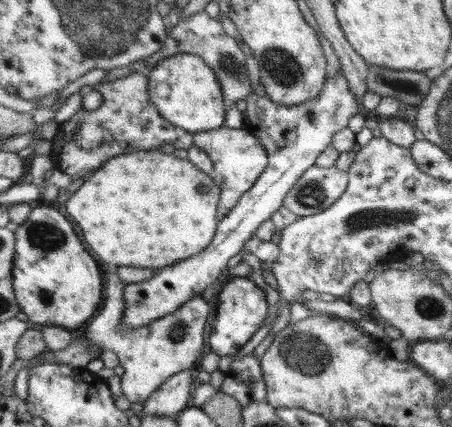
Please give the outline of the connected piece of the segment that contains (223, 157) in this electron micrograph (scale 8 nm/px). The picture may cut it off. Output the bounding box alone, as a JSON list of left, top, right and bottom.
[193,125,268,220]

